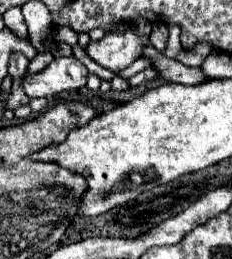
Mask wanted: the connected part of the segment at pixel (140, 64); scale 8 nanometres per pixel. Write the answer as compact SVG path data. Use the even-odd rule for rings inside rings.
M140 57L126 69L117 72L117 76L128 79L148 67L150 67L150 59L148 57Z

